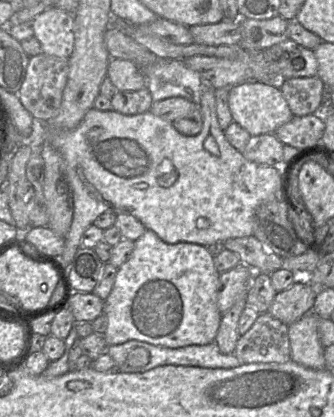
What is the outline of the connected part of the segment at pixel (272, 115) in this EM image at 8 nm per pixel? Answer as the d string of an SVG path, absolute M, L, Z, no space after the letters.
M247 81L233 86L229 89L228 105L233 121L251 136L275 133L294 117L278 83Z

